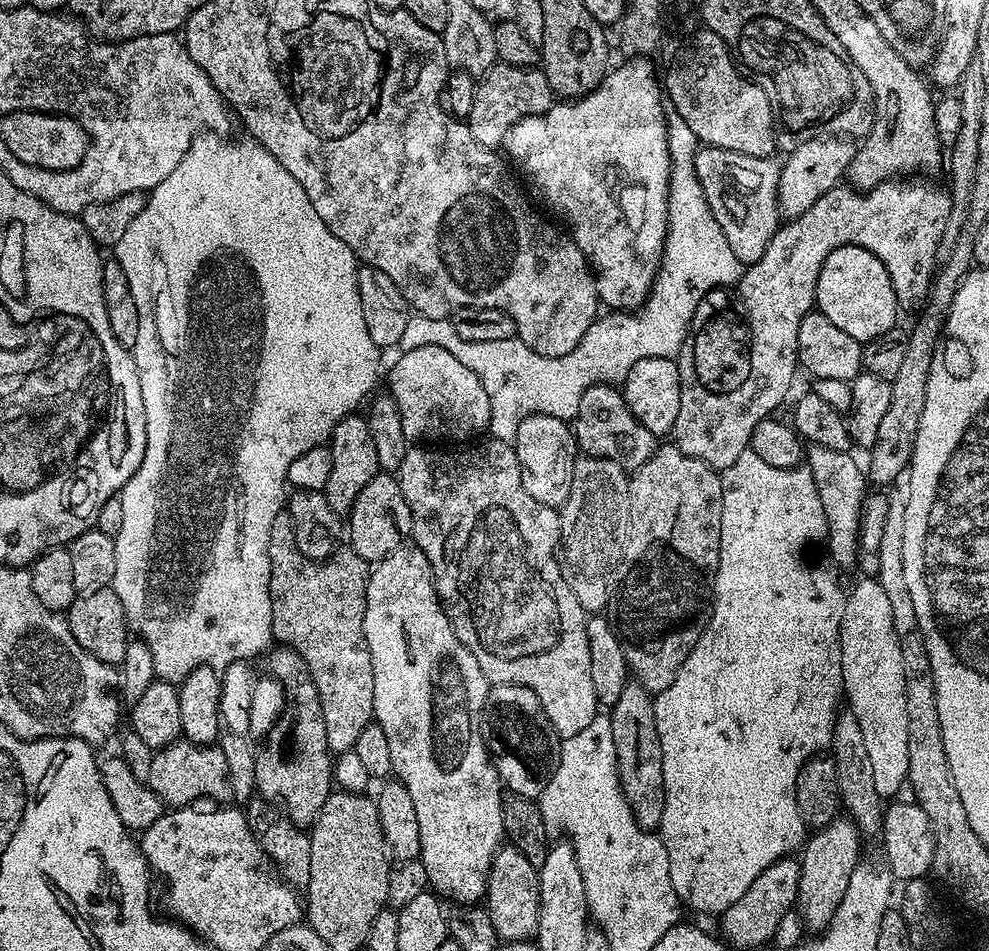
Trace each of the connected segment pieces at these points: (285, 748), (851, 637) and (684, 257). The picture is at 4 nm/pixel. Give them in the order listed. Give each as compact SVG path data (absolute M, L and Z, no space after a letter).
M276 646L267 653L268 668L276 675L276 680L285 688L283 719L276 724L266 743L261 747L257 758L255 791L269 802L281 802L283 811L301 826L311 826L316 823L322 806L326 806L326 798L334 790L334 756L328 750L326 742L326 722L322 718L322 706L318 698L318 686L298 650Z
M861 578L846 592L842 630L840 631L840 653L842 654L842 689L847 711L858 718L862 738L866 741L866 751L874 773L874 786L882 798L899 797L905 787L910 770L910 738L906 718L906 674L900 649L900 635L894 630L894 618L890 610L890 598L882 590L879 579Z
M669 111L666 116L668 126L668 149L670 150L670 178L668 179L668 237L664 240L664 253L660 259L660 271L656 273L656 281L652 283L652 289L648 292L648 298L640 305L639 308L632 310L612 310L607 314L601 315L590 326L590 330L586 330L586 334L582 334L582 342L578 342L578 346L574 346L574 350L570 350L570 354L562 354L561 356L543 356L534 350L530 350L530 346L526 346L519 338L514 340L503 340L502 342L466 342L466 338L461 338L458 335L458 330L454 330L451 319L439 320L438 318L426 318L419 314L409 315L406 322L406 331L402 334L398 348L400 352L409 352L410 350L418 350L418 346L442 346L442 350L450 350L450 354L454 354L454 358L458 358L458 362L462 362L462 366L466 366L469 370L474 370L474 374L478 374L478 382L482 382L482 386L486 389L486 398L490 398L490 432L497 440L505 442L515 441L518 434L518 426L528 416L553 416L559 420L569 422L575 421L578 414L578 402L582 402L582 394L586 394L586 390L590 390L590 386L595 384L611 384L619 385L626 378L626 374L630 374L630 370L634 366L634 362L642 362L642 358L666 358L671 360L679 357L680 347L684 345L684 339L688 333L688 328L692 325L694 314L698 310L698 306L706 298L708 292L712 292L715 288L727 288L736 284L744 274L746 265L740 261L738 254L734 254L734 250L730 250L730 242L726 242L726 234L722 234L722 226L718 226L718 222L714 218L714 214L710 210L710 206L706 202L706 194L702 194L702 186L698 182L698 174L696 173L696 153L698 151L698 141L694 130L690 130L690 126L686 126L686 122L682 122L682 114Z

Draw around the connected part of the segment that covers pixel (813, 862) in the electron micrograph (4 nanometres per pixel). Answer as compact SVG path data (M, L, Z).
M850 818L834 819L807 837L798 856L800 881L796 899L800 917L809 929L823 930L834 918L842 902L842 894L846 894L846 886L850 886L850 874L854 874L856 865L861 863L860 840L862 833Z

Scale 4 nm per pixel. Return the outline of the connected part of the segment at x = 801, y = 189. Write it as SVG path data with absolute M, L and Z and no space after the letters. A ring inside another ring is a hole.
M819 136L813 140L801 140L791 149L788 161L783 161L778 182L778 202L781 217L797 220L822 194L837 187L845 179L857 145L851 139L839 136Z

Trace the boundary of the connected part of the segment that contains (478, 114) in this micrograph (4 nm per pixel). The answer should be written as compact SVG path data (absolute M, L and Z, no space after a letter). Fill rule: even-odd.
M495 63L488 72L479 77L474 94L474 106L470 106L470 114L466 123L470 134L482 146L496 150L501 147L508 131L527 116L537 116L552 109L554 93L550 82L546 82L546 74L539 67L519 68L509 64Z

